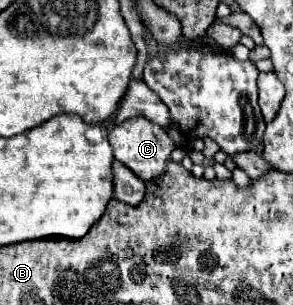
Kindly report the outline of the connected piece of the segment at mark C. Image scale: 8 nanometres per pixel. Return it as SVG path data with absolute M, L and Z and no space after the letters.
M133 117L129 121L123 121L109 133L109 143L113 149L113 155L119 163L129 167L141 181L155 183L161 173L165 173L165 165L169 161L171 151L175 149L173 139L167 135L165 127L145 119L145 117Z

